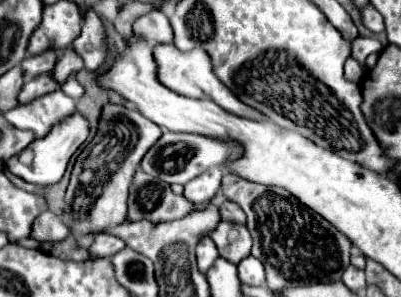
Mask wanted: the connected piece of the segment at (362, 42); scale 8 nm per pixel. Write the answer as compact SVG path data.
M357 37L351 45L353 45L351 57L357 59L359 65L361 65L361 69L363 69L363 73L367 73L369 69L367 69L367 65L365 65L365 59L367 59L367 55L379 53L379 51L383 49L381 41L377 41L377 39L373 39L373 37Z

